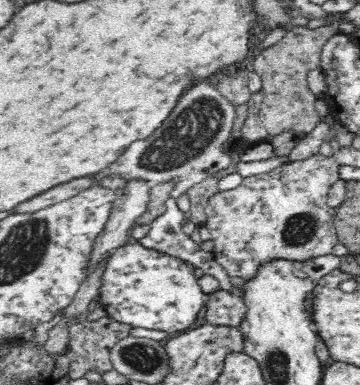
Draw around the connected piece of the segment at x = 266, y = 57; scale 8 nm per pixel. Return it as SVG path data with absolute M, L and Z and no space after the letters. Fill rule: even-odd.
M339 22L332 26L293 27L272 46L256 52L254 71L262 78L263 102L260 117L270 138L283 133L291 133L293 141L309 134L319 123L319 116L314 109L315 94L306 84L305 73L319 65L321 51L325 40L331 33L338 32ZM281 92L285 94L285 102L281 100Z

